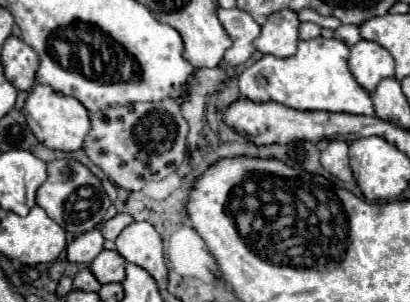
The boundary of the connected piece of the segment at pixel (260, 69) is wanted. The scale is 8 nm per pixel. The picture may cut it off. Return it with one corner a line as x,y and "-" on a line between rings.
316,37
300,41
298,51
292,57
280,59
264,55
254,65
246,67
240,75
240,95
256,103
276,101
300,111
332,111
352,115
374,115
370,93
366,93
348,69
350,49
338,39

